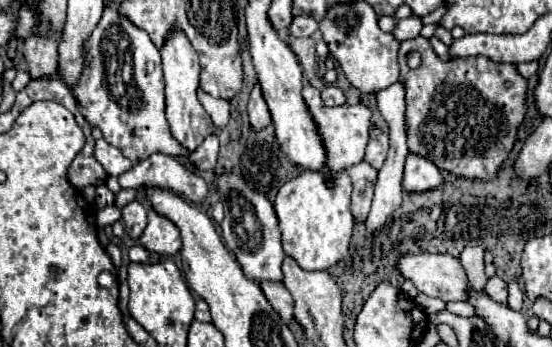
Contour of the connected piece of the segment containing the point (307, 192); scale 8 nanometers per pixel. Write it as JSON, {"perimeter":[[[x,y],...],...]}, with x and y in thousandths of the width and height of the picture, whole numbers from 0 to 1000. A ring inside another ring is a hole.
{"perimeter":[[[549,493],[534,516],[520,522],[498,573],[498,614],[513,671],[516,735],[538,752],[553,781],[585,781],[614,758],[632,723],[632,689],[639,666],[639,620],[632,608],[636,516],[618,493],[607,516],[607,539],[596,539],[589,504],[578,493]]]}

